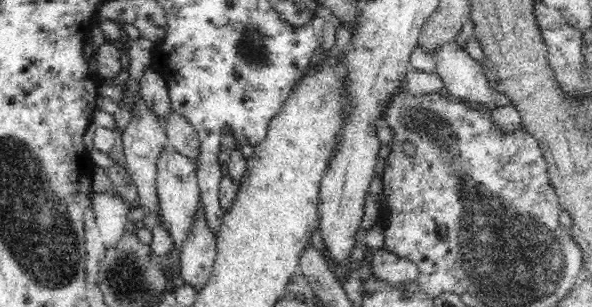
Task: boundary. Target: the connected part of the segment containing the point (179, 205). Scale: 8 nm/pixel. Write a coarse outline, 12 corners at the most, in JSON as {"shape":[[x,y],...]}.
{"shape":[[169,143],[158,154],[159,216],[185,242],[200,204],[196,164]]}

